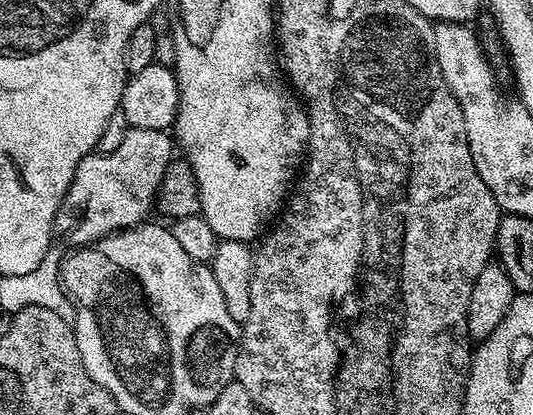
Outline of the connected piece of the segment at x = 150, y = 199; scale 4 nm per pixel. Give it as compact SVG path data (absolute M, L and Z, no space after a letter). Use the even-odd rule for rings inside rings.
M129 127L126 130L123 141L119 141L119 149L106 155L94 153L83 157L83 161L79 161L75 169L75 177L57 210L57 216L53 222L56 238L62 239L65 243L73 243L69 245L84 245L102 239L105 235L126 231L128 227L135 227L138 223L148 220L157 202L159 185L174 158L175 139L169 131L138 127Z

